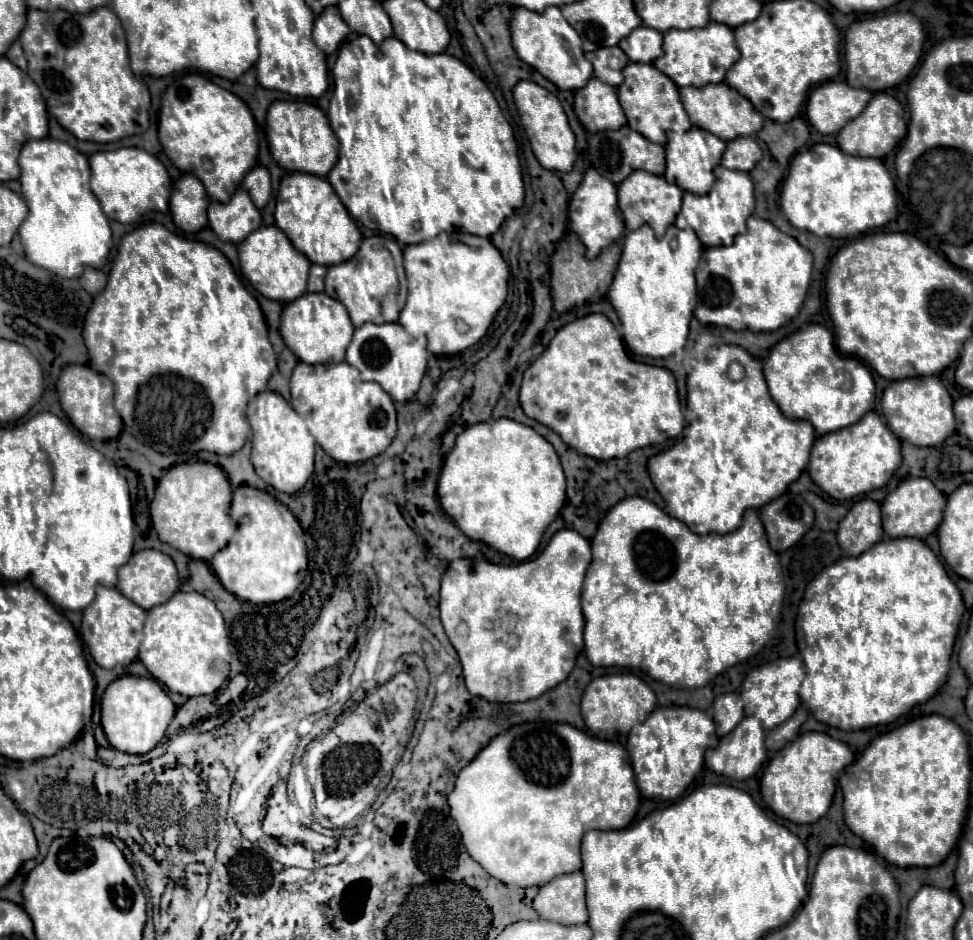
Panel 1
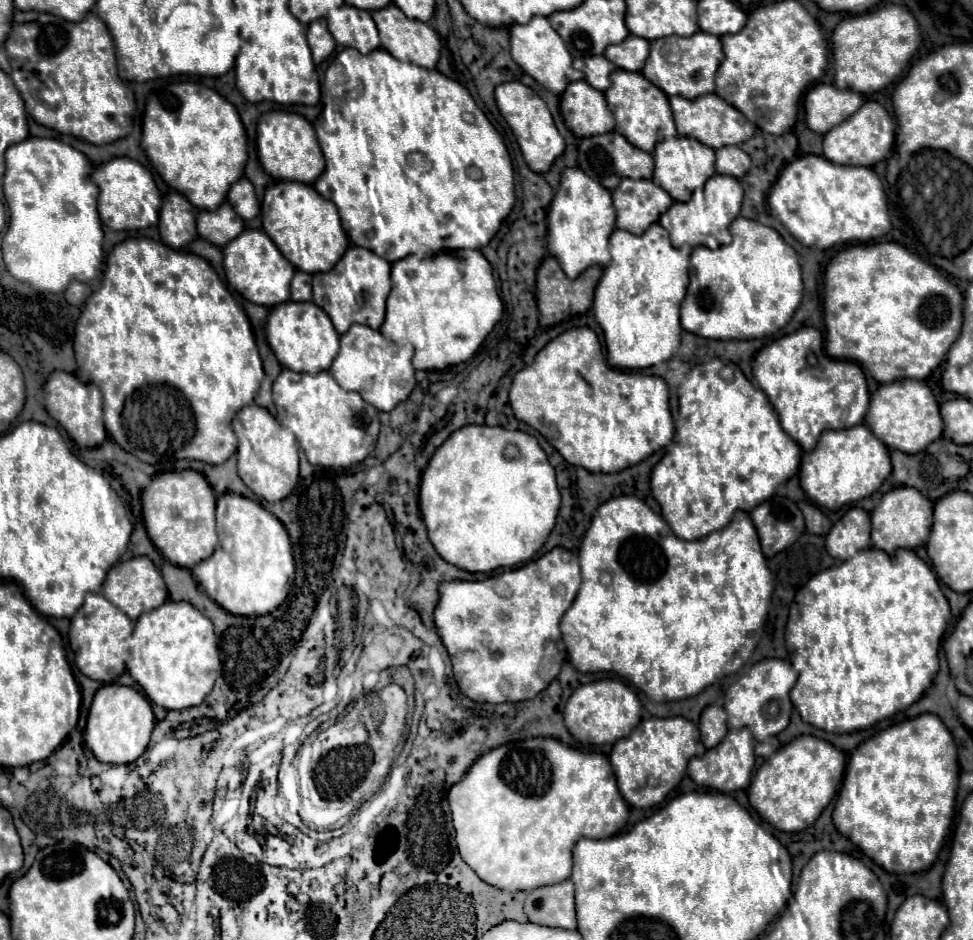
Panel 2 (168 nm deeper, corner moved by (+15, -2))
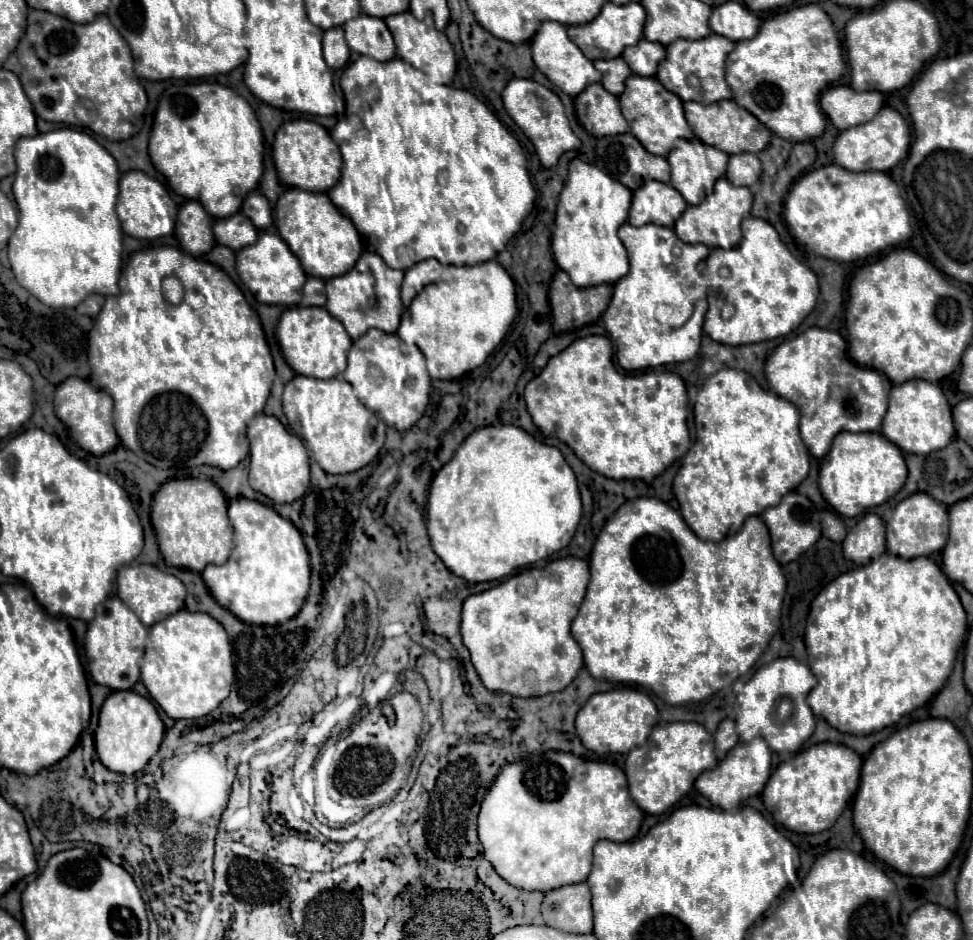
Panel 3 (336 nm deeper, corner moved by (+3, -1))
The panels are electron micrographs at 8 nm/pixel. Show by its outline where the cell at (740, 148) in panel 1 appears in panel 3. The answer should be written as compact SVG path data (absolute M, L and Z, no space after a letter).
M742 152L730 156L726 178L734 186L752 186L754 182L758 182L760 174L762 174L762 162L758 160L756 154Z

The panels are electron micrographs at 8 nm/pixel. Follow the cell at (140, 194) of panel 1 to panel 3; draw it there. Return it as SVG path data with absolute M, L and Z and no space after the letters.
M130 170L130 172L122 174L122 178L120 178L120 196L118 196L118 204L116 204L116 214L122 224L122 230L128 236L152 240L158 236L172 234L176 204L170 198L170 194L162 182L158 182L156 178L140 172L140 170Z

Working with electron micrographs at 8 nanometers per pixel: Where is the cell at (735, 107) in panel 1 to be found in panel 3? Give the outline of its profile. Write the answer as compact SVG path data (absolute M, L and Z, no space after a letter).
M720 100L712 104L700 104L700 102L684 102L686 120L692 128L692 132L708 146L720 148L726 154L736 152L760 152L770 142L770 130L756 120L748 110L740 108L734 100Z

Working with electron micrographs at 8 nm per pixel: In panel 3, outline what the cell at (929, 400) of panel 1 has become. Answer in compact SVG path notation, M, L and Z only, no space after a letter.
M908 380L890 390L888 410L882 420L882 434L906 454L930 454L944 448L954 436L952 412L938 384L926 380Z

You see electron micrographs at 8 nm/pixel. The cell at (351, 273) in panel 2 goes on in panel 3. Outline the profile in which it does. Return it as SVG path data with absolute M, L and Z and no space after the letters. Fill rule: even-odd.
M362 252L356 266L346 272L344 276L334 276L326 280L326 310L336 316L352 340L366 334L368 328L378 328L382 332L396 332L402 316L402 302L400 302L400 286L402 286L404 272L390 268L380 256L374 252ZM372 290L372 294L370 294ZM372 302L372 308L370 308Z

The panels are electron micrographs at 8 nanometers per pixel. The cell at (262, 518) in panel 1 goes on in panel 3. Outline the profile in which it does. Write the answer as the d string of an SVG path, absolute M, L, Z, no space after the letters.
M234 498L228 504L234 526L234 550L222 566L208 566L202 578L214 600L248 624L276 626L298 614L310 590L310 560L298 528L274 508Z

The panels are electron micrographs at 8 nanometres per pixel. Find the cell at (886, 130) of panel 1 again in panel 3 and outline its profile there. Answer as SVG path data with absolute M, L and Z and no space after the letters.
M884 106L876 114L874 120L840 132L832 150L834 150L834 162L846 170L852 170L852 172L862 172L862 170L888 172L892 166L896 166L900 160L904 160L908 156L908 148L910 148L908 122L894 108Z

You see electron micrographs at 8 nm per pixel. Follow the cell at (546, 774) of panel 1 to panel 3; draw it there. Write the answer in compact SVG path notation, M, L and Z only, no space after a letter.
M548 750L542 754L528 754L518 762L506 764L504 768L500 768L496 780L492 782L492 788L486 790L482 802L480 802L480 812L478 812L478 838L484 846L484 858L494 866L494 870L498 872L498 876L502 876L508 884L520 888L520 890L540 890L540 892L550 892L556 890L560 886L566 884L578 884L584 882L590 874L592 868L592 848L598 840L616 840L616 842L626 842L632 840L642 824L642 810L636 808L636 802L630 798L628 794L628 782L626 776L622 772L622 768L618 768L616 764L610 762L596 762L596 760L584 760L580 756L574 756L570 752L558 752L558 750Z

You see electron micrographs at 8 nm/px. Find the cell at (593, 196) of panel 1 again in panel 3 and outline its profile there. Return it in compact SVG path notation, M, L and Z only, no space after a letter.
M574 158L568 166L568 180L564 184L564 190L558 200L556 208L556 228L552 234L552 252L554 260L560 270L568 272L572 284L584 288L584 286L596 286L596 284L614 284L622 276L628 274L628 256L626 248L622 246L618 238L618 228L628 220L628 210L630 210L630 200L632 192L622 186L618 180L612 180L608 174L598 170L592 164L586 164L578 158Z

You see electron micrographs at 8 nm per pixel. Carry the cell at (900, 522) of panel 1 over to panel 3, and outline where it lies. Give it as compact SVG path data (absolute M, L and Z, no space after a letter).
M916 492L904 498L892 512L892 520L888 520L886 530L886 550L900 558L916 558L930 556L944 548L948 540L948 508L938 500L932 500L926 492Z

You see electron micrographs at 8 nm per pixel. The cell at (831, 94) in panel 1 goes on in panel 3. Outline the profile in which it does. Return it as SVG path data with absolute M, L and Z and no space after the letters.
M834 86L824 92L820 106L838 130L846 130L872 120L872 116L876 116L876 112L884 106L884 94L856 92L850 86Z

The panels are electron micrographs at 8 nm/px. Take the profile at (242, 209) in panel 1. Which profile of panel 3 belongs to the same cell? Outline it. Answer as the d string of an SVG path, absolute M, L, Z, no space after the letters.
M236 212L236 216L228 216L228 220L214 222L214 236L218 244L228 246L232 250L240 250L256 242L258 230L242 212Z

